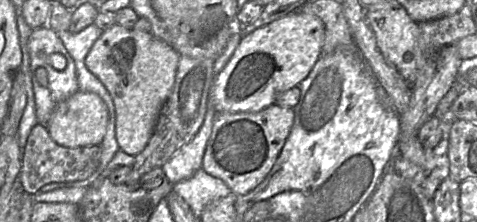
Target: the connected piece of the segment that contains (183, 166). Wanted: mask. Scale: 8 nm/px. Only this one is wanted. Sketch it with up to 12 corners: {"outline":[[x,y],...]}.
{"outline":[[209,94],[201,128],[162,167],[173,185],[202,161],[216,113]]}

